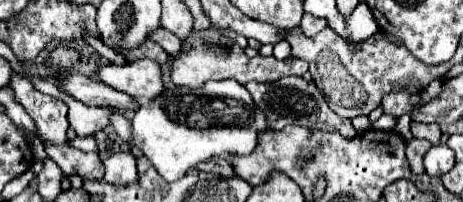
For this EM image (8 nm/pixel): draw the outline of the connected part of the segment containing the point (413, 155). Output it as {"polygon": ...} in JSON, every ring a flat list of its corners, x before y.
{"polygon":[[412,138,410,142,406,142,406,158,408,158,408,164,410,164,410,170,414,174,422,174,424,172,424,164,422,164,422,158,424,154,428,152,432,144,428,140,418,140,418,138]]}

